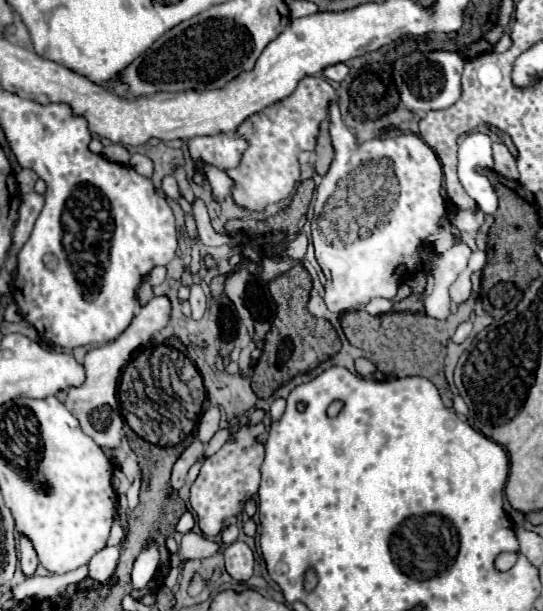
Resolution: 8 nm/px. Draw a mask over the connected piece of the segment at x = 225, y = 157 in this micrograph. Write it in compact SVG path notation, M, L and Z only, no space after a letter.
M214 134L214 136L196 136L188 140L188 152L194 162L194 176L196 184L202 184L206 174L206 166L216 166L220 170L236 168L248 142L234 134Z

